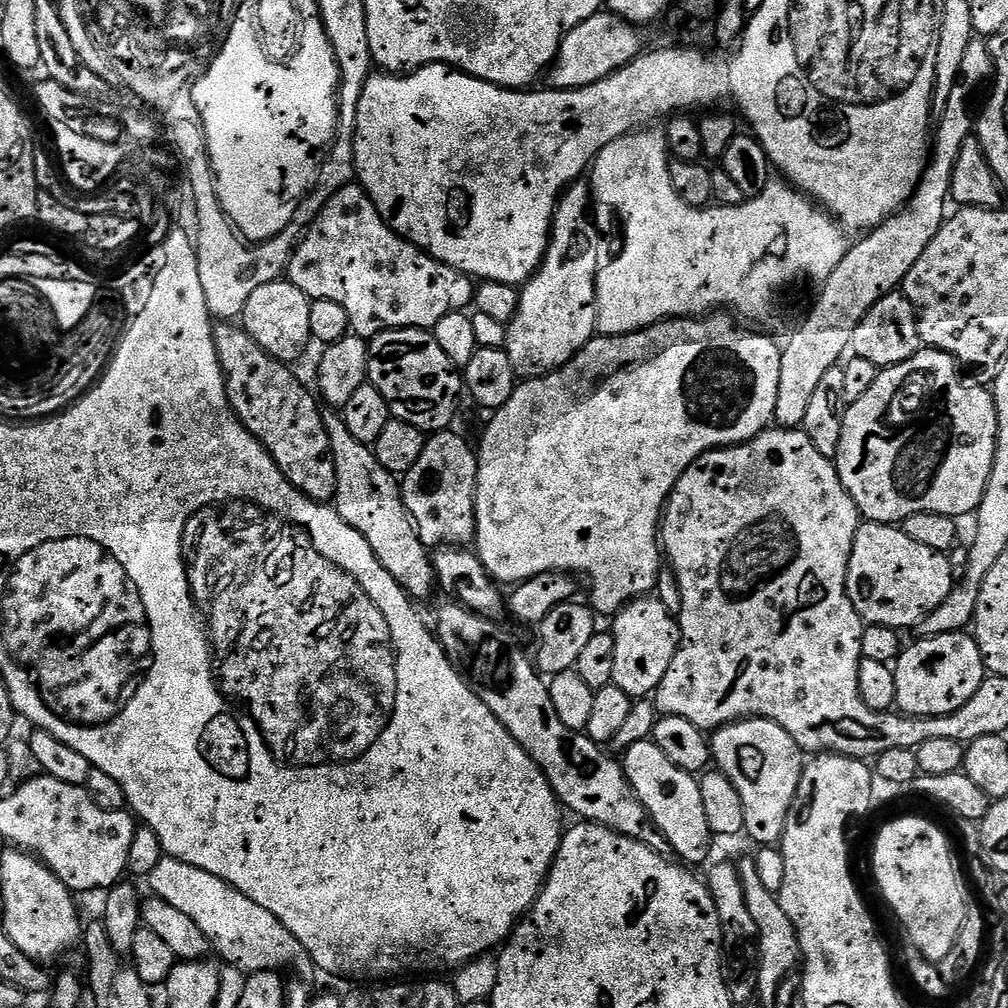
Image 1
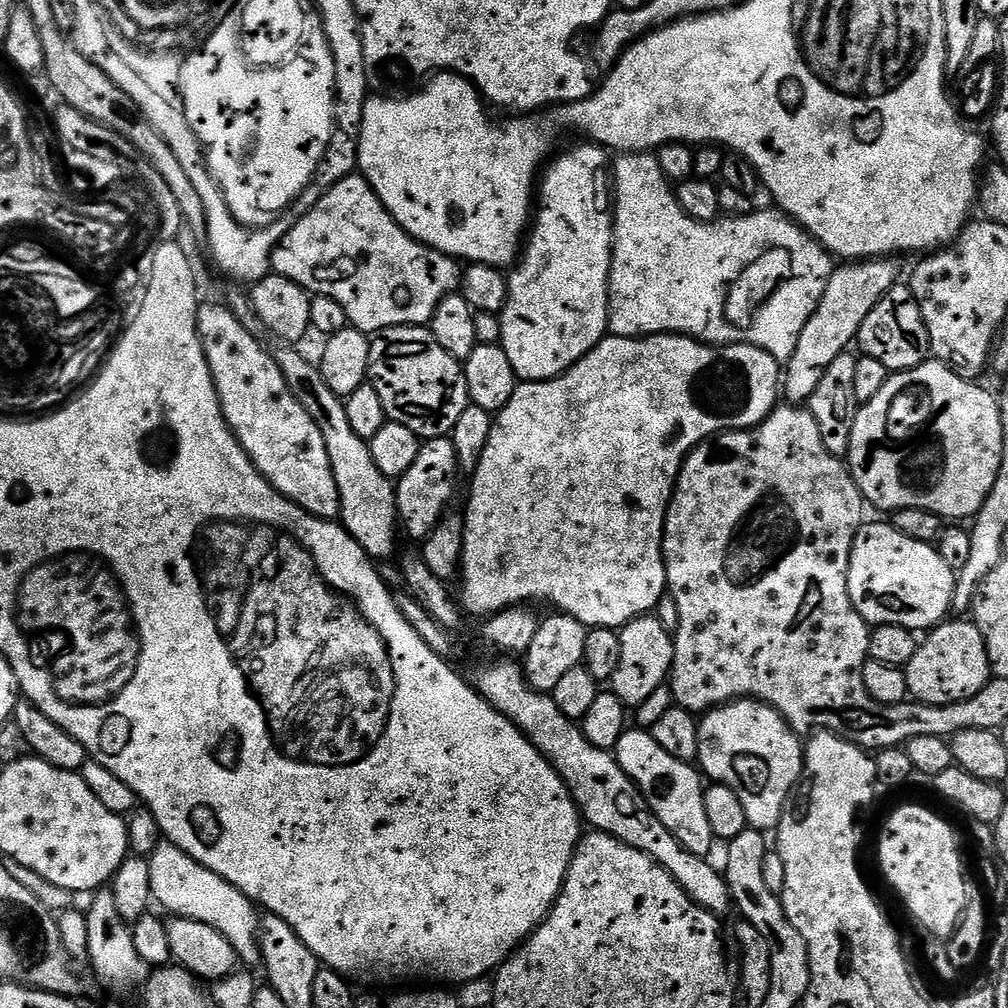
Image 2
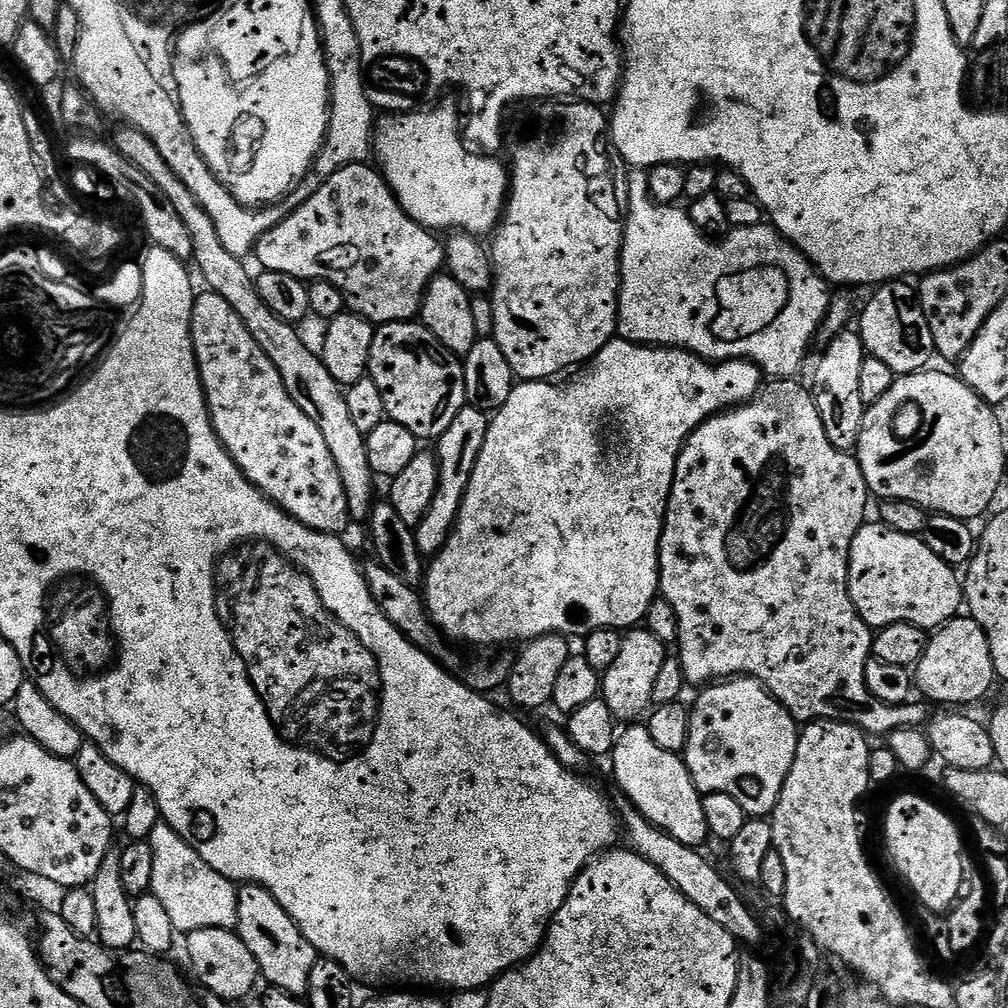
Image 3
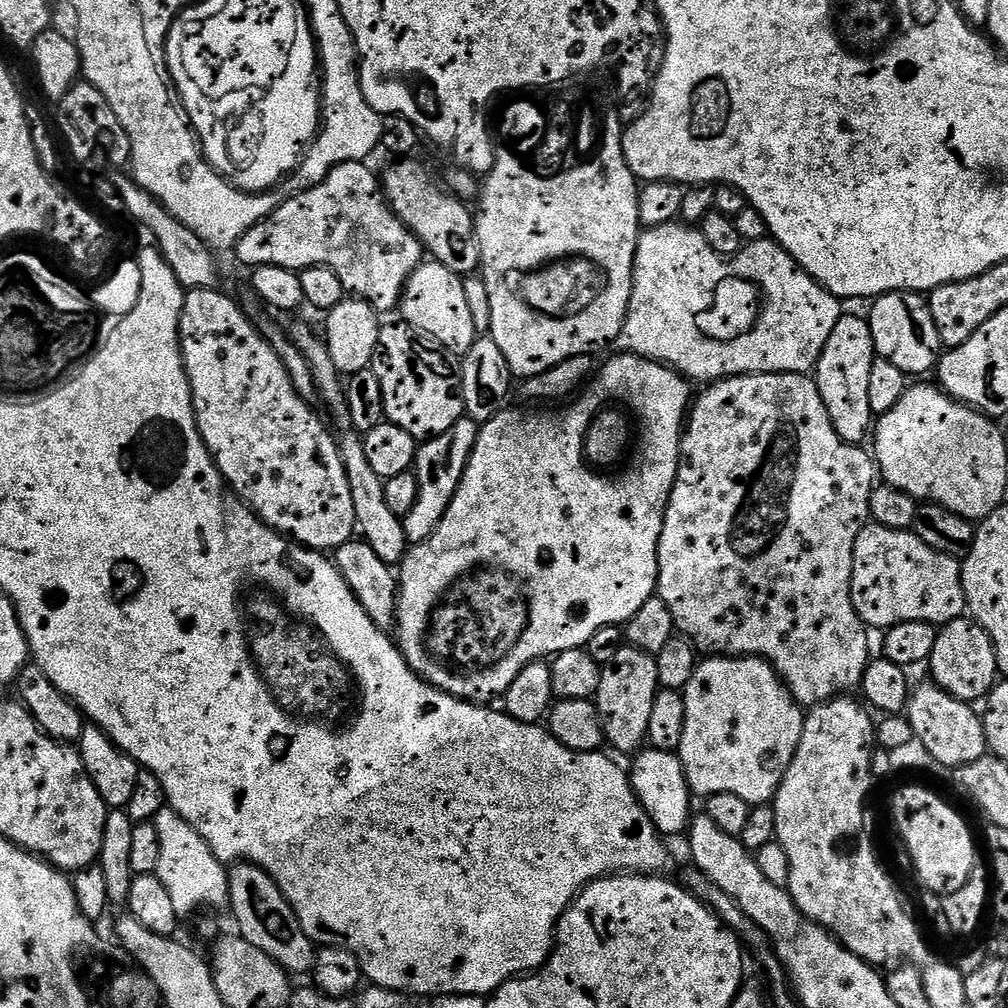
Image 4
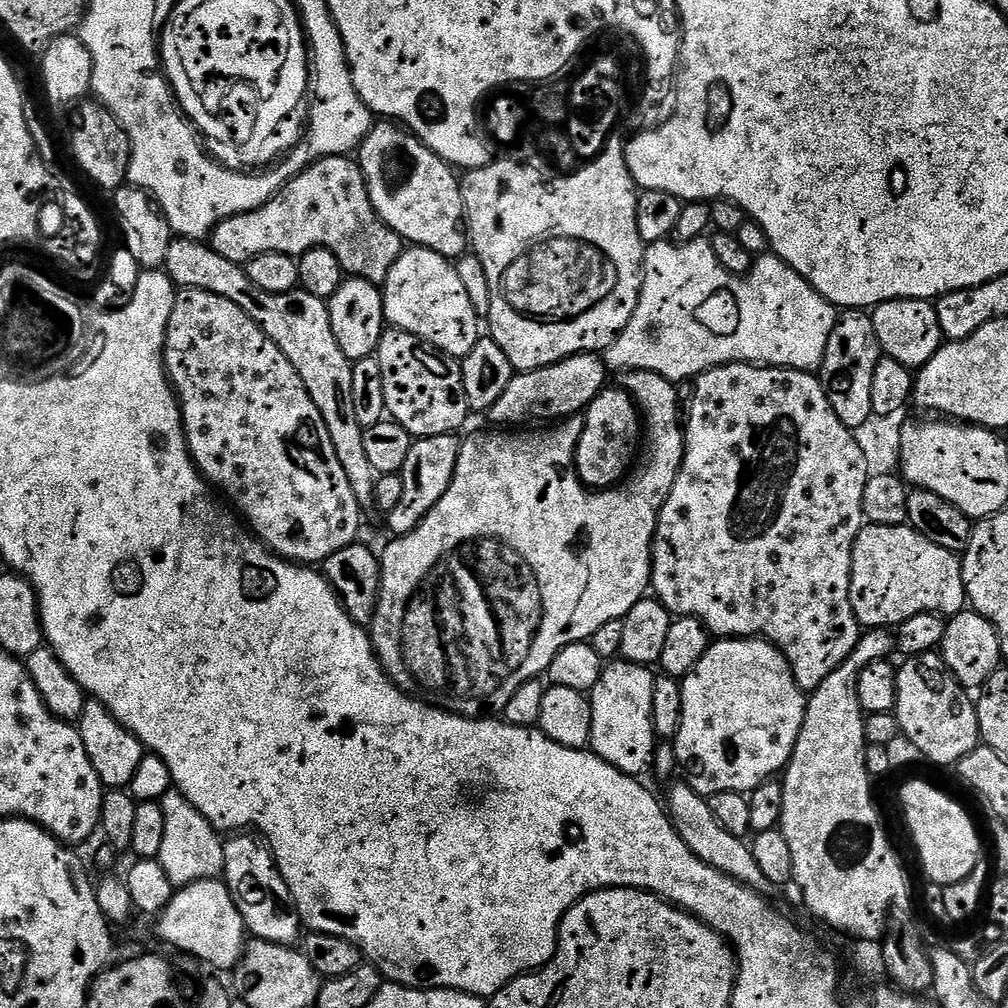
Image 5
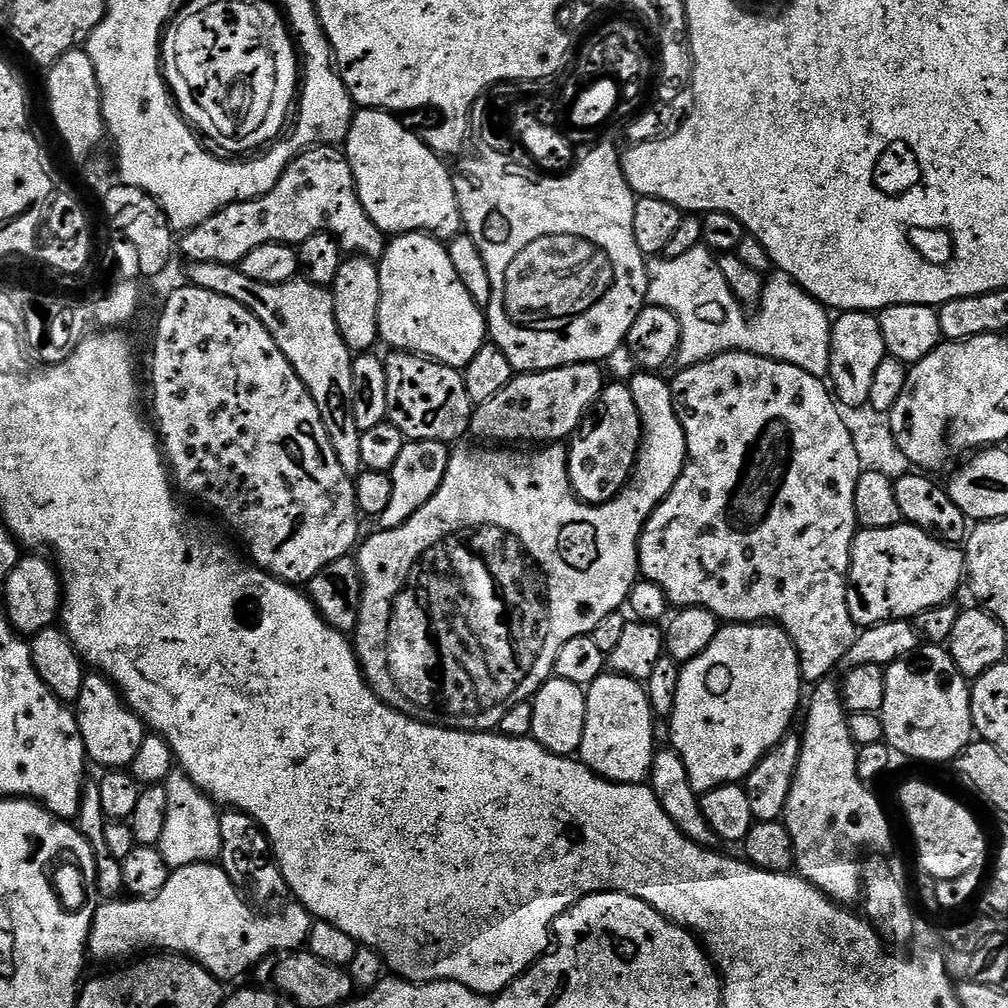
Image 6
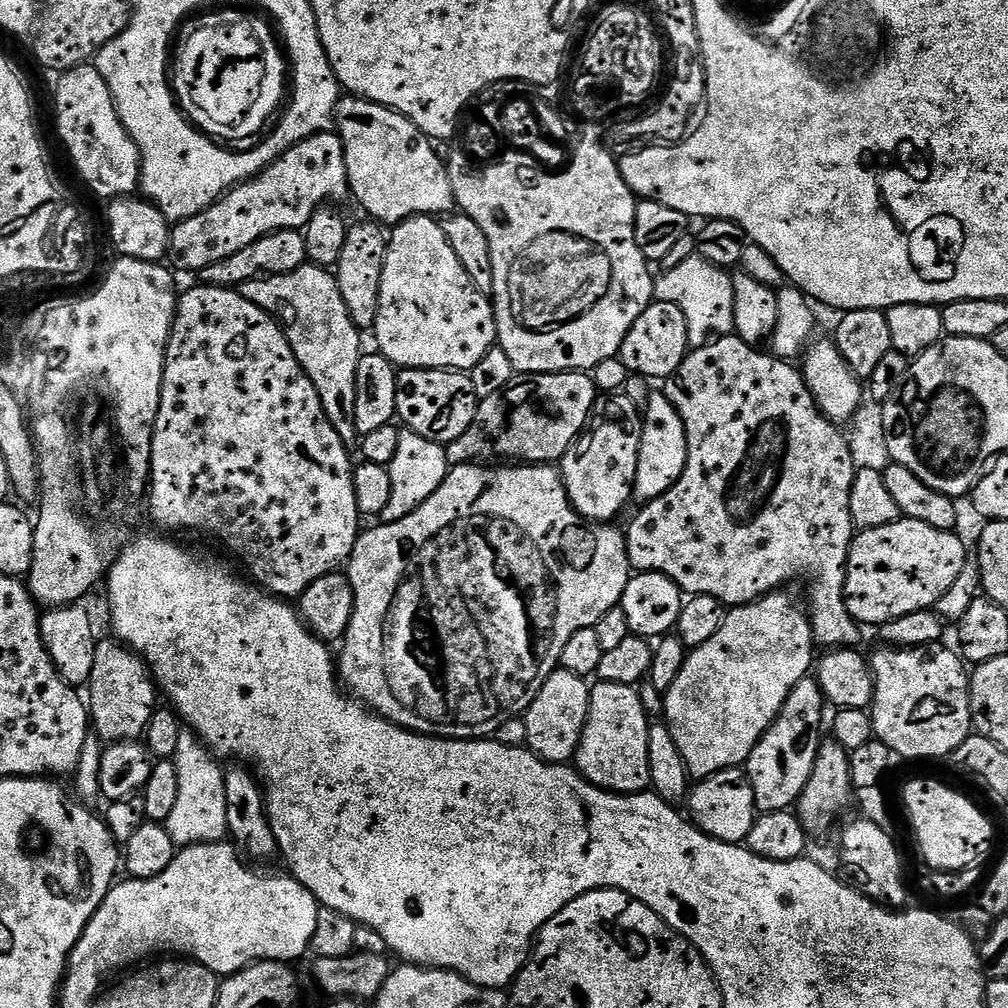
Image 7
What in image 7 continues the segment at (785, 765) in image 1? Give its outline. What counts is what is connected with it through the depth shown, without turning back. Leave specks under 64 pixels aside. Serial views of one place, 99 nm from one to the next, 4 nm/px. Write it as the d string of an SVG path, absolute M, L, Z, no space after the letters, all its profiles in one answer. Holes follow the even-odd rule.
M777 590L753 604L733 607L724 617L722 630L718 630L710 642L702 642L702 646L689 651L682 674L678 674L678 678L674 678L674 686L663 693L663 719L677 743L689 777L697 781L727 768L747 765L754 746L758 746L768 727L775 722L786 698L790 698L790 690L794 690L794 686L813 671L814 641L809 613L805 609L803 612L784 594Z

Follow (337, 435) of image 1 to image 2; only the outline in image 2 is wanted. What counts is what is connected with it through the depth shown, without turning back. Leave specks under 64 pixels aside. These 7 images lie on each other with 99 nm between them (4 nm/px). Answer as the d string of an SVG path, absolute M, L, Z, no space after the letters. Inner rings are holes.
M280 346L274 355L294 398L302 402L306 414L314 418L314 426L322 430L322 442L326 442L326 454L330 454L330 466L334 470L334 482L338 482L340 499L339 523L362 546L362 550L373 561L388 560L397 555L396 528L398 532L398 513L396 510L396 484L374 463L371 443L354 434L350 418L346 418L344 400L322 378L319 367L312 364L299 352L296 346Z

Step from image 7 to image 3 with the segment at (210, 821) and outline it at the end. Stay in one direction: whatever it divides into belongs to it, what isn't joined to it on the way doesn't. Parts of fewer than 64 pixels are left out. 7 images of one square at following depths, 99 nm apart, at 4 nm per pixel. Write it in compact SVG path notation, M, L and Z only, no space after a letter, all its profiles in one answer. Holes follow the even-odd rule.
M162 822L154 826L147 841L154 850L154 878L150 892L162 902L177 933L187 934L207 928L235 929L237 885L202 862L199 854L168 824Z

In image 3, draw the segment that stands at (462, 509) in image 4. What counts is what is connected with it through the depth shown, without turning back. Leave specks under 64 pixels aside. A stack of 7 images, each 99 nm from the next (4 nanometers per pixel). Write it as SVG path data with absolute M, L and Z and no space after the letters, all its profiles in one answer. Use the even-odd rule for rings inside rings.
M613 338L606 346L602 346L602 350L595 352L591 360L572 375L567 377L569 380L565 384L546 380L517 383L510 398L506 398L506 406L491 413L486 442L482 442L482 454L478 454L478 462L464 495L460 515L456 517L456 527L444 549L437 556L431 557L422 581L428 619L449 641L461 640L464 644L481 644L484 648L492 648L495 644L519 645L521 642L536 640L539 636L583 638L594 630L603 628L635 629L643 621L660 591L660 539L664 533L664 516L668 513L672 483L676 480L680 449L698 425L704 424L719 412L747 404L762 387L760 367L751 360L713 362L682 348L635 344L619 338Z

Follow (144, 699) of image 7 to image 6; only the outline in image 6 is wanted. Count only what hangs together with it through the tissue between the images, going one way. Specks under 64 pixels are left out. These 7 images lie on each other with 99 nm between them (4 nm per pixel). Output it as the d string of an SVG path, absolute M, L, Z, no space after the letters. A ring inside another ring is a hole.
M103 674L85 675L82 694L78 694L74 702L74 711L78 730L82 730L82 742L89 761L93 765L96 763L100 770L131 769L134 758L138 758L138 750L142 750L146 725L124 703L116 685Z

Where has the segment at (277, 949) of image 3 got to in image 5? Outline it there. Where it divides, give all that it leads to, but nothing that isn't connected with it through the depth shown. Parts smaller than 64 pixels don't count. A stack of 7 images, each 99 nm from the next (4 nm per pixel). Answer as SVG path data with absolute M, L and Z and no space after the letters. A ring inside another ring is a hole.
M236 834L225 839L222 880L234 898L234 906L238 906L238 914L242 914L245 929L255 939L289 946L301 939L302 921L290 894L290 886L286 886L272 850L263 839L252 834Z

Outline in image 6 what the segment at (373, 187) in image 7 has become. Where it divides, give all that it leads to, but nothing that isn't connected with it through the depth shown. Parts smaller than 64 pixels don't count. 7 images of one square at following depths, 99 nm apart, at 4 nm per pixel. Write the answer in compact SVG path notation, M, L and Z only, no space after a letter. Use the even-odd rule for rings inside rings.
M360 108L353 115L348 138L342 148L354 174L358 198L366 214L370 214L374 226L378 226L385 234L428 232L437 240L452 240L462 232L460 207L452 181L453 173L449 165L433 152L405 121L404 125L400 120L403 119L378 108Z

